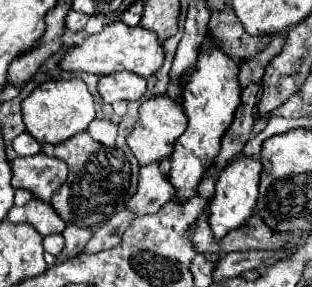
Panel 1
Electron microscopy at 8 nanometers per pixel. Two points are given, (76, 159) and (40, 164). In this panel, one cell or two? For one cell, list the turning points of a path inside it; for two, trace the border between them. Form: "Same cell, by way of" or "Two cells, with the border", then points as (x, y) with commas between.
Two cells, with the border (43, 151), (48, 156), (63, 160), (68, 165), (69, 170), (66, 181), (61, 185), (58, 192), (54, 194), (51, 205)

